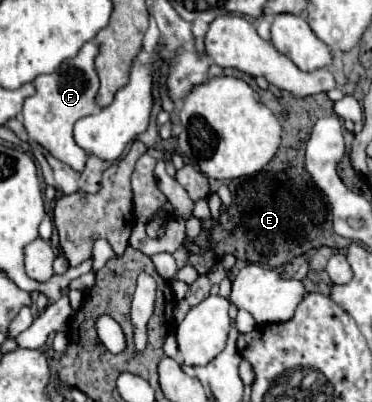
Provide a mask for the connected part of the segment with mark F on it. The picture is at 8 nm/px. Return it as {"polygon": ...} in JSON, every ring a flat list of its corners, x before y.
{"polygon":[[85,42,79,54,75,58,65,60,57,72,37,76,33,80,37,92,23,104,23,124,29,138,39,142,45,150,49,150,61,162,69,164,73,170,83,170,87,162,87,152,81,146,77,146,73,138,73,124,95,110,99,78,93,60,97,52,99,50,95,42]]}

